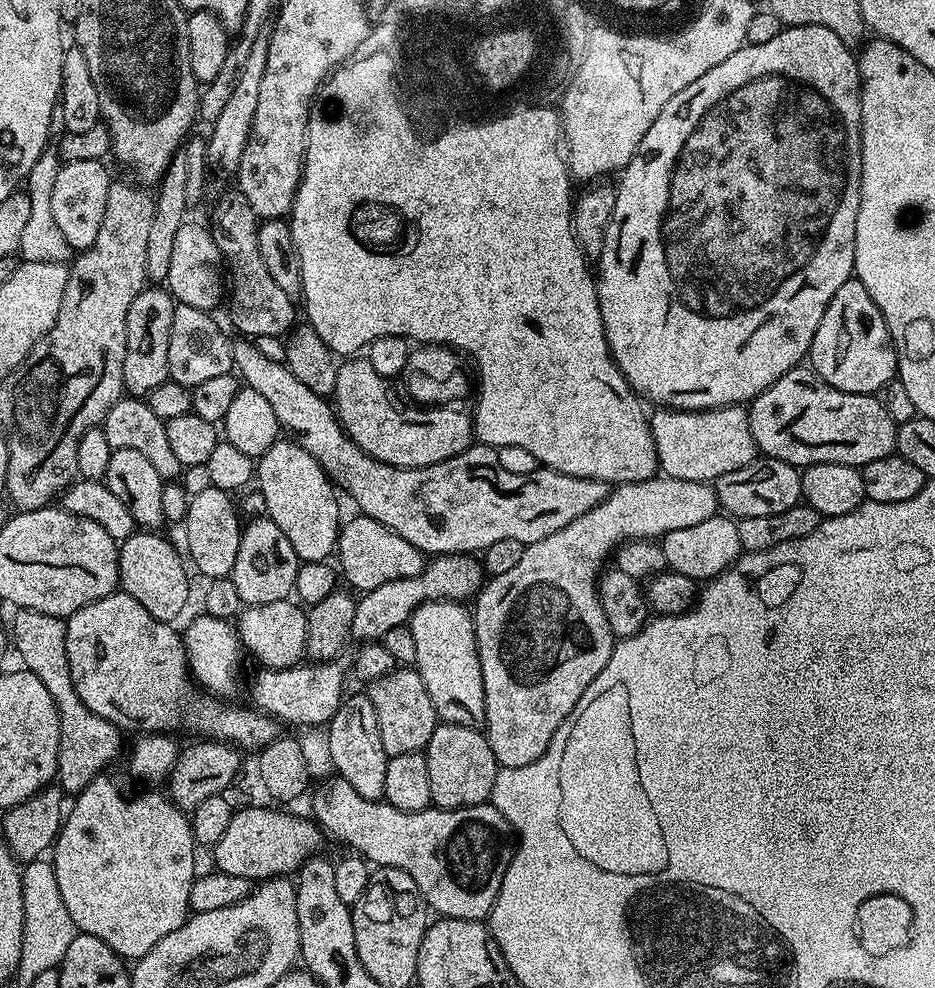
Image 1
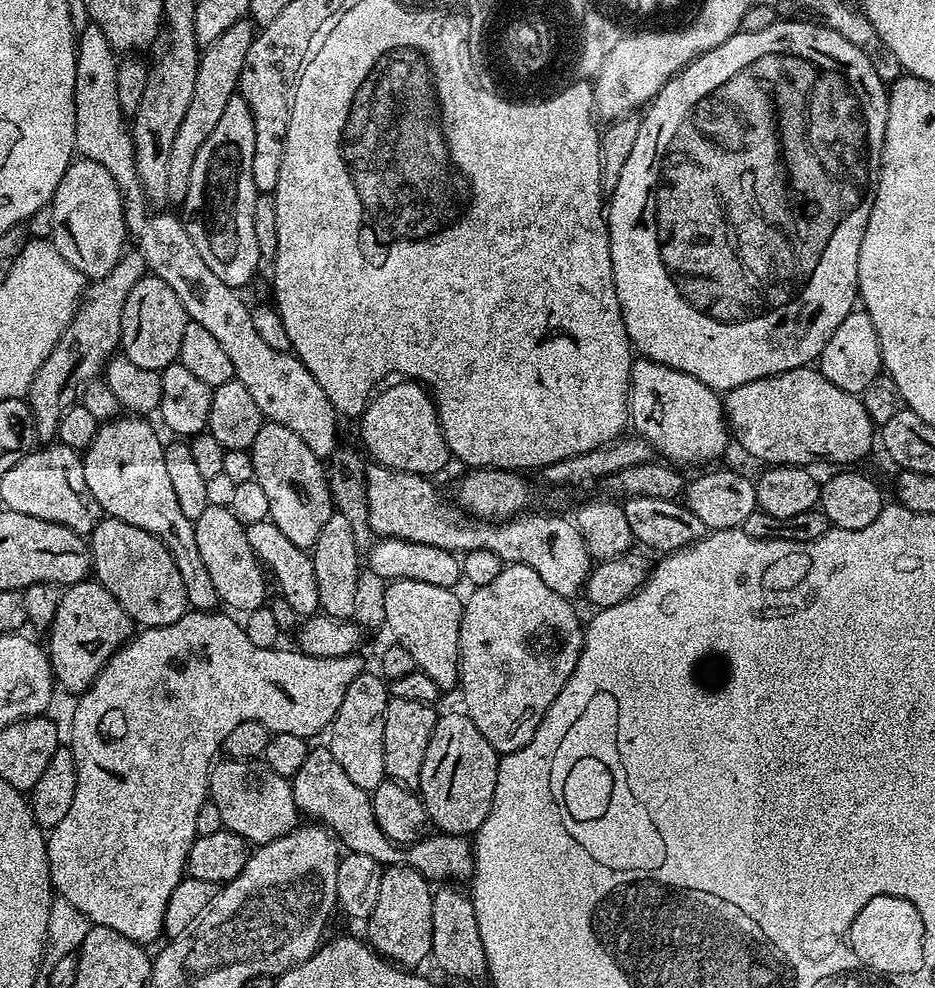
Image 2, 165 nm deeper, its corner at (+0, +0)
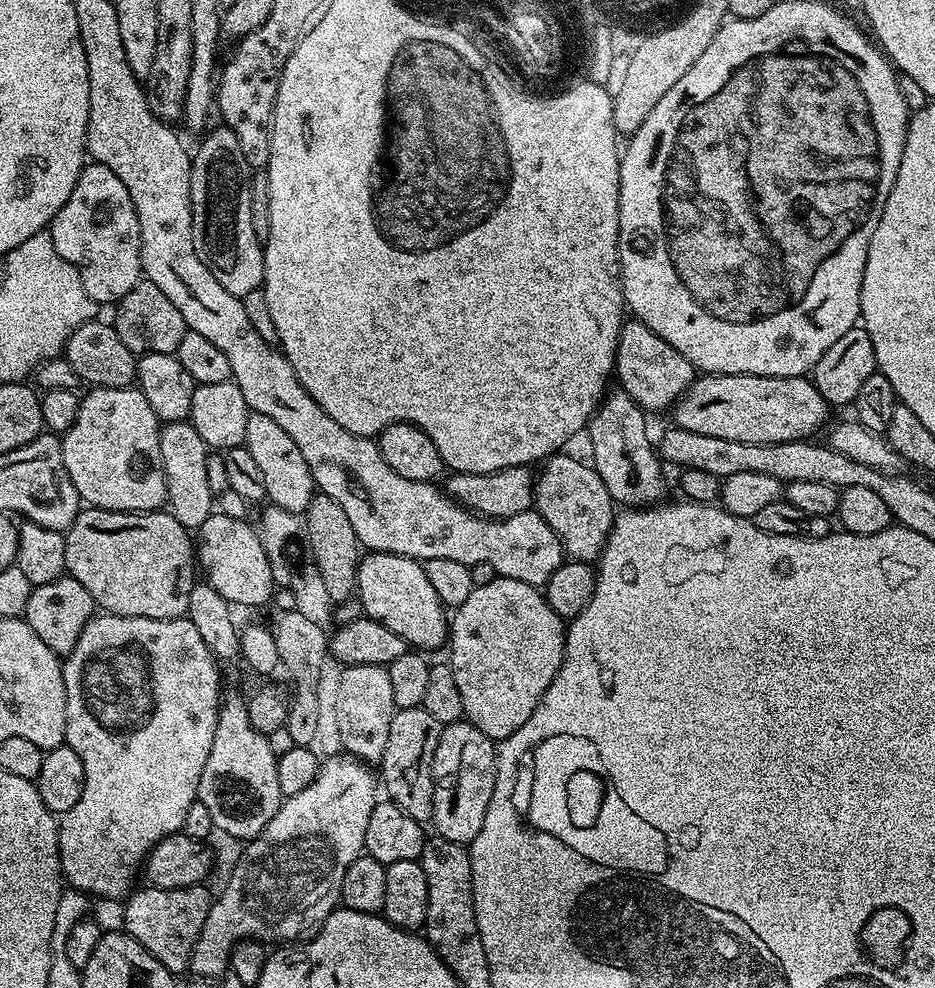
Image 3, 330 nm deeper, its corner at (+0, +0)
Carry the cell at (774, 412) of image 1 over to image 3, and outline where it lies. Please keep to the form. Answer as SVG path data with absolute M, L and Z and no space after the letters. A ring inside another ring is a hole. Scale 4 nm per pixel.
M700 374L676 401L675 412L675 427L690 430L694 434L710 434L710 438L727 438L729 442L773 444L815 437L815 432L829 423L830 406L807 375Z

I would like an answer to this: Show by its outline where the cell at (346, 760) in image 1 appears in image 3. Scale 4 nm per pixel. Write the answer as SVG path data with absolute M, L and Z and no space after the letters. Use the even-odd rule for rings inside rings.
M350 664L343 669L336 684L336 728L340 731L343 751L365 762L379 762L386 754L390 718L396 713L390 674L383 664Z

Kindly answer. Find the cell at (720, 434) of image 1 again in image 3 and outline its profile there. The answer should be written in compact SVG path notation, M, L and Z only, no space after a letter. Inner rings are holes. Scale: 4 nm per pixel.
M629 319L620 330L616 347L616 370L614 373L619 387L634 398L638 407L645 413L664 412L673 407L676 401L687 392L694 379L694 369L690 361L682 358L670 342L658 338L641 320Z

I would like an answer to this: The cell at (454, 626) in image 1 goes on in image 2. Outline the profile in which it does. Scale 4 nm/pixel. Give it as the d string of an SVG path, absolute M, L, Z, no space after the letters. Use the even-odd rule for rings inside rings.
M393 580L385 588L388 589L384 592L384 620L392 631L391 639L414 654L417 669L430 674L441 690L455 689L460 683L460 627L464 613L461 597L456 597L453 589L430 586L430 582Z

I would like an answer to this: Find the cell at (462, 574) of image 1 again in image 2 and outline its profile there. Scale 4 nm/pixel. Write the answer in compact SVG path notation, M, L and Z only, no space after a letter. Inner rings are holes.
M189 610L182 618L178 618L178 622L170 626L137 631L108 659L106 666L94 678L92 685L79 693L77 700L80 701L72 712L70 747L76 763L76 789L74 802L70 802L70 810L66 818L62 818L62 822L58 822L58 826L51 828L46 836L52 886L59 899L70 902L70 906L86 914L89 925L106 926L110 930L118 930L118 934L130 938L135 944L141 946L149 946L148 944L154 943L156 939L161 939L164 931L166 902L170 902L170 894L174 894L174 886L178 886L178 882L186 875L188 851L197 838L194 818L198 818L198 810L202 810L202 806L209 799L210 765L221 755L222 745L226 742L230 730L234 730L234 726L242 722L262 722L262 726L266 726L269 733L281 732L313 738L312 736L318 735L321 731L321 735L338 714L338 706L342 706L342 698L350 682L354 682L354 678L358 678L358 674L366 668L366 664L363 664L358 658L359 655L356 654L342 658L314 658L299 650L287 652L284 648L263 648L244 633L244 628L238 621L231 620L231 618L236 618L231 615L223 616L223 614L228 615L220 610L211 612Z

